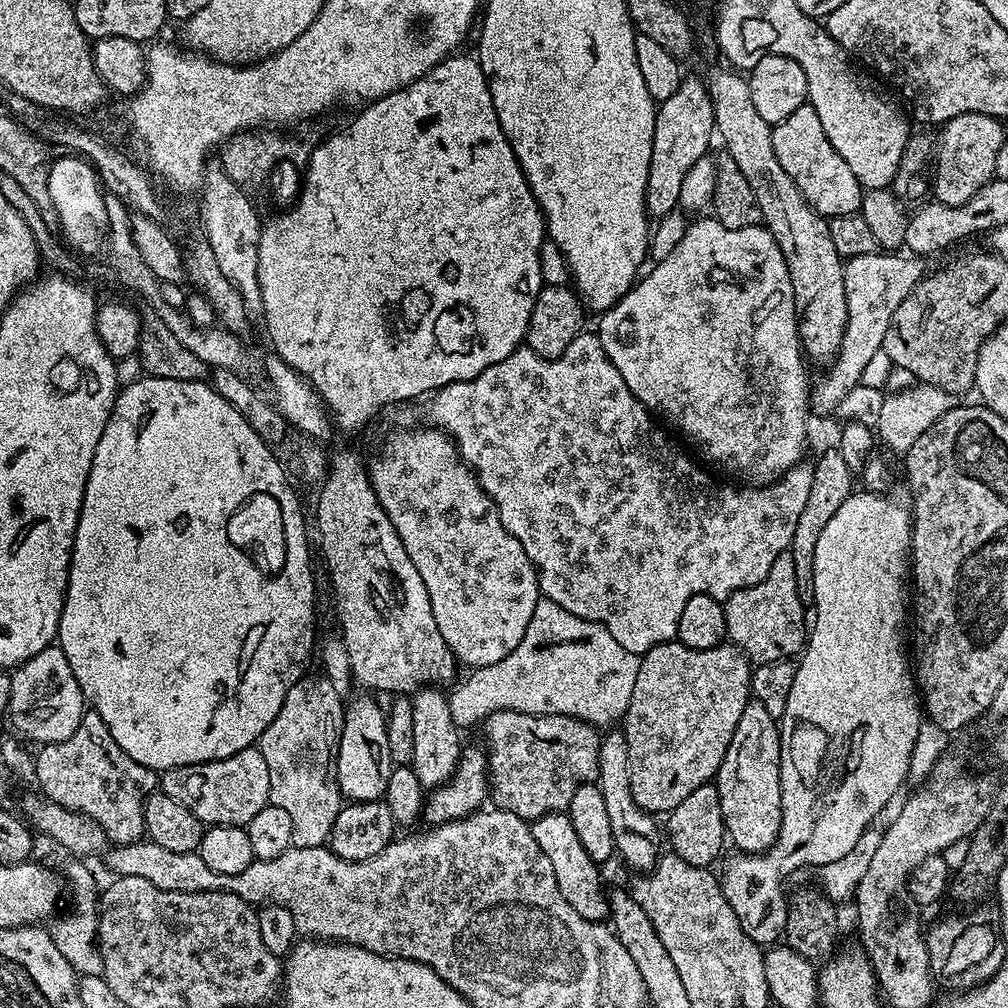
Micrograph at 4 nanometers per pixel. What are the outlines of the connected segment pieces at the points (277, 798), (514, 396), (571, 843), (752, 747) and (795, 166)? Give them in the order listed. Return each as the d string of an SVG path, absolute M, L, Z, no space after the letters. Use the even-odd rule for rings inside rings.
M305 675L286 694L278 718L266 726L258 747L270 769L269 801L282 806L294 822L293 848L319 848L327 845L334 818L342 807L336 781L336 755L344 729L345 701L328 678Z
M581 331L580 335L574 337L566 346L564 352L551 358L540 356L527 346L515 348L510 358L494 362L494 366L482 370L482 374L474 378L446 385L439 389L431 400L431 423L455 440L460 457L476 473L481 490L496 504L498 514L502 518L502 526L506 526L506 530L510 530L510 534L514 534L514 538L522 542L522 550L526 550L530 562L536 568L543 599L558 602L560 606L570 610L570 614L578 614L578 618L603 624L606 630L610 630L610 634L614 634L618 646L626 646L626 650L637 654L643 654L654 646L677 639L678 618L682 614L682 606L686 606L690 598L698 594L727 598L730 593L740 588L749 588L762 582L766 574L770 574L774 558L791 549L798 514L802 514L806 507L806 497L810 494L812 464L801 462L787 469L773 484L768 484L765 488L731 488L728 484L720 484L716 488L716 496L708 496L712 492L711 478L686 453L679 452L668 441L668 436L662 429L652 425L653 413L645 408L641 400L634 398L630 386L626 386L614 362L610 362L595 331Z
M552 812L549 816L540 816L531 821L534 842L542 846L542 854L550 858L550 866L554 866L554 878L558 878L558 890L562 890L562 898L570 902L577 914L586 920L600 922L609 915L606 899L606 887L600 881L601 869L582 850L578 836L574 834L574 826L564 812Z
M749 699L748 704L742 710L742 716L738 718L738 726L734 730L734 738L730 738L730 746L726 750L726 754L722 758L722 766L718 766L714 783L718 790L718 802L722 810L722 818L724 819L724 831L727 839L737 844L735 846L741 853L767 853L768 849L775 843L776 836L779 834L780 823L782 822L782 810L780 809L780 729L778 722L774 718L770 718L770 713L762 706L762 702L756 699Z
M811 102L798 106L788 118L774 125L772 146L782 170L790 174L794 186L798 186L808 205L820 216L827 218L860 211L862 189L858 178L854 178L854 170L846 166L842 154L830 146L830 138L822 130L822 118L818 118L818 110L814 110Z

